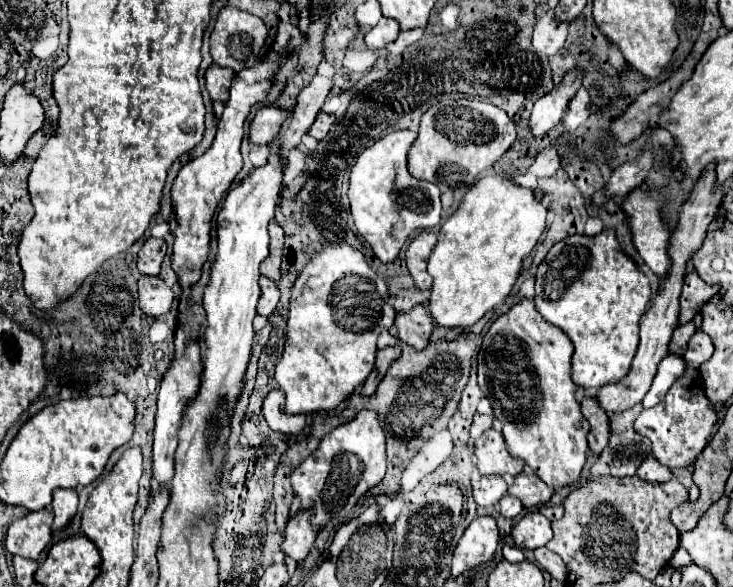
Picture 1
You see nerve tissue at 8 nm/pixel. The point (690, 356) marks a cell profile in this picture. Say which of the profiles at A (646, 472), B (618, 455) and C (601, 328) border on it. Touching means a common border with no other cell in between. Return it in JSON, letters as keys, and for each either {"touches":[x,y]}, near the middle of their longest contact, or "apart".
{"A":{"touches":[661,463]},"B":{"touches":[641,435]},"C":"apart"}

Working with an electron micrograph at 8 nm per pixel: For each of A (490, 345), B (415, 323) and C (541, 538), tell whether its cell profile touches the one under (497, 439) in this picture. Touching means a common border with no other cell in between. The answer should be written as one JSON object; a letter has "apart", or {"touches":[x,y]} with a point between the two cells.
{"A":{"touches":[507,447]},"B":"apart","C":"apart"}

